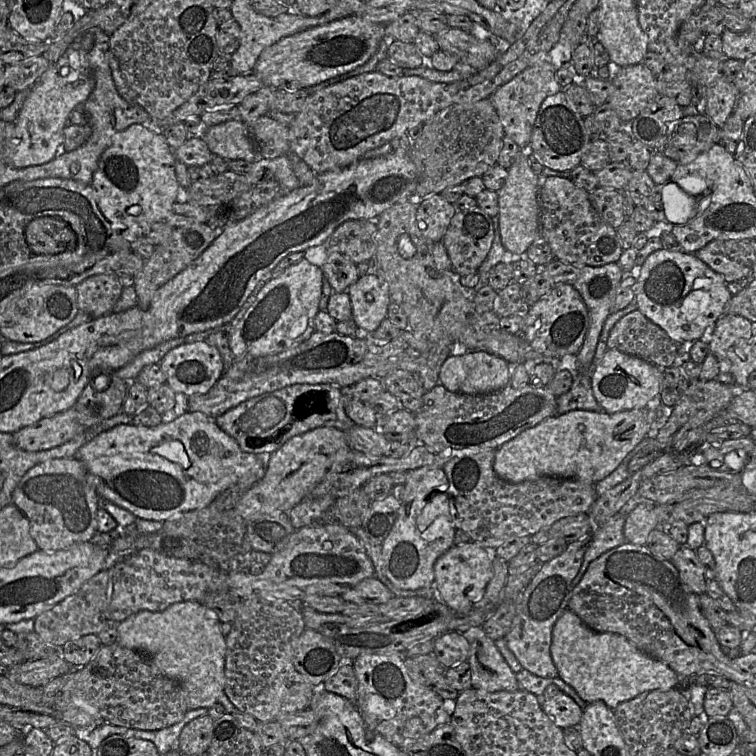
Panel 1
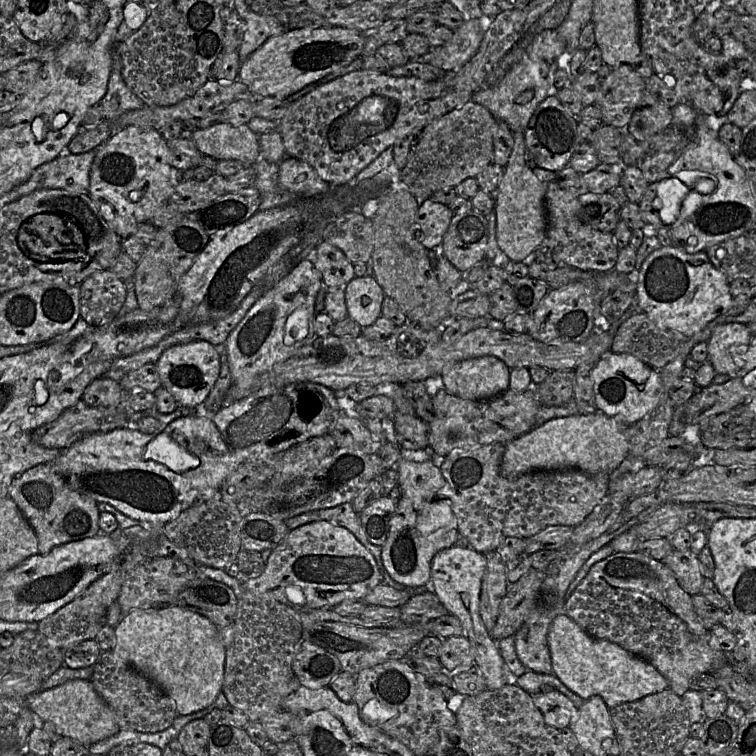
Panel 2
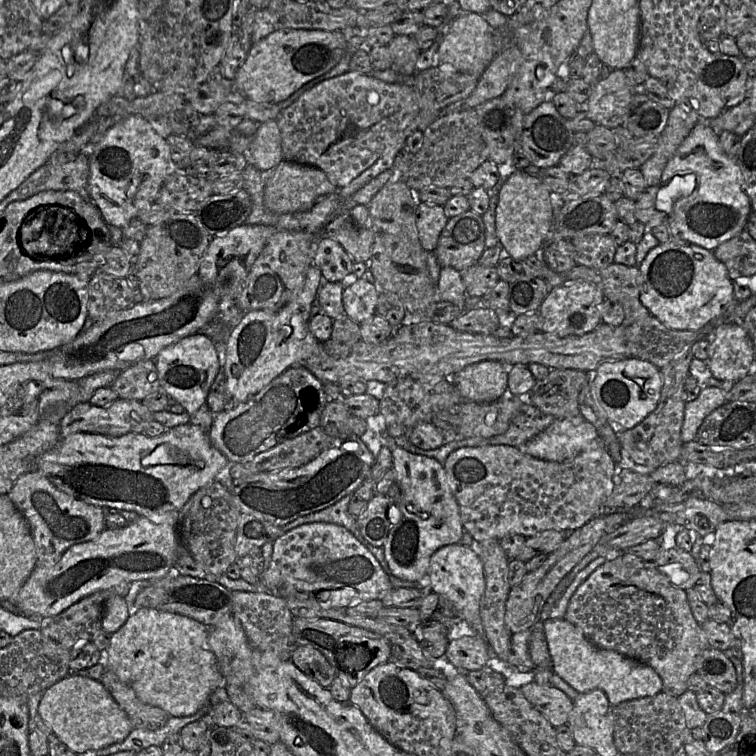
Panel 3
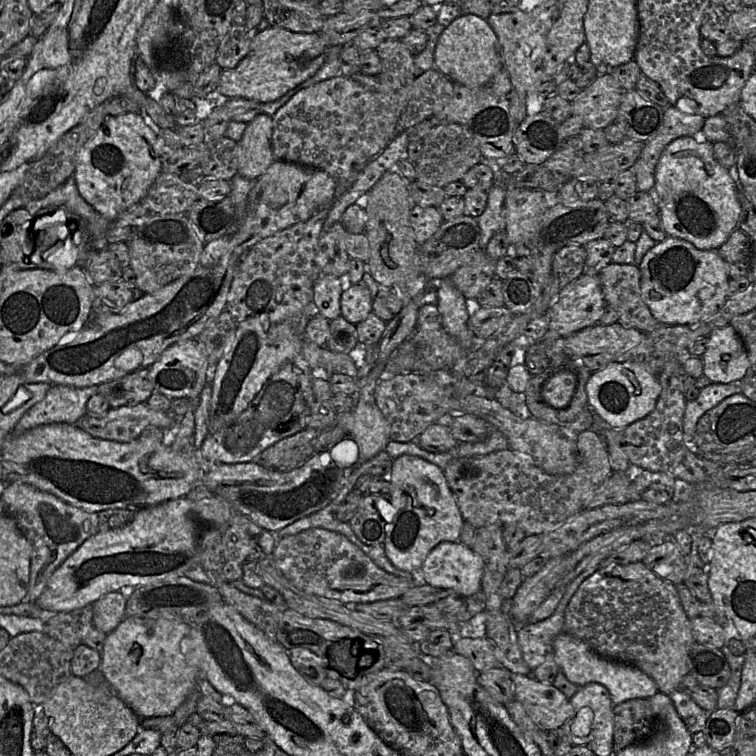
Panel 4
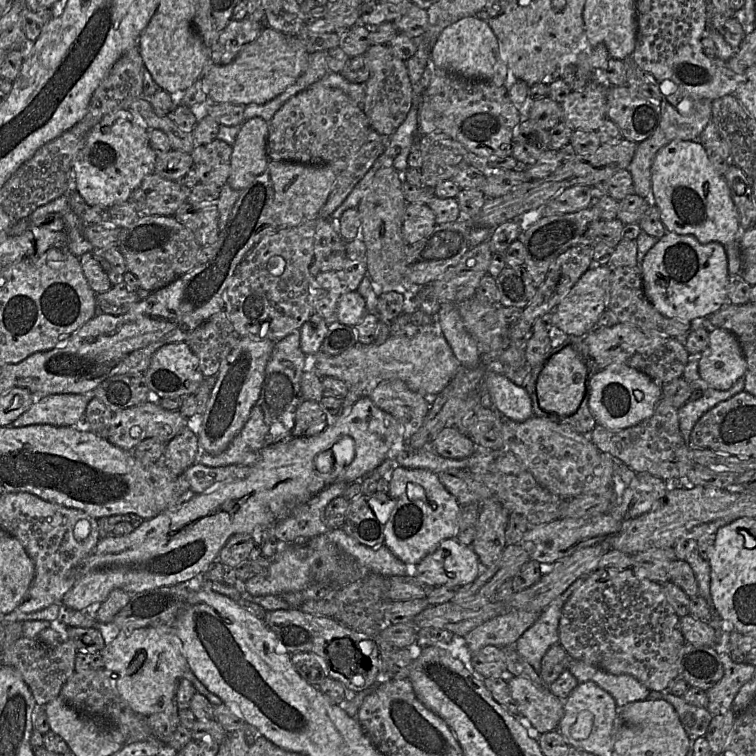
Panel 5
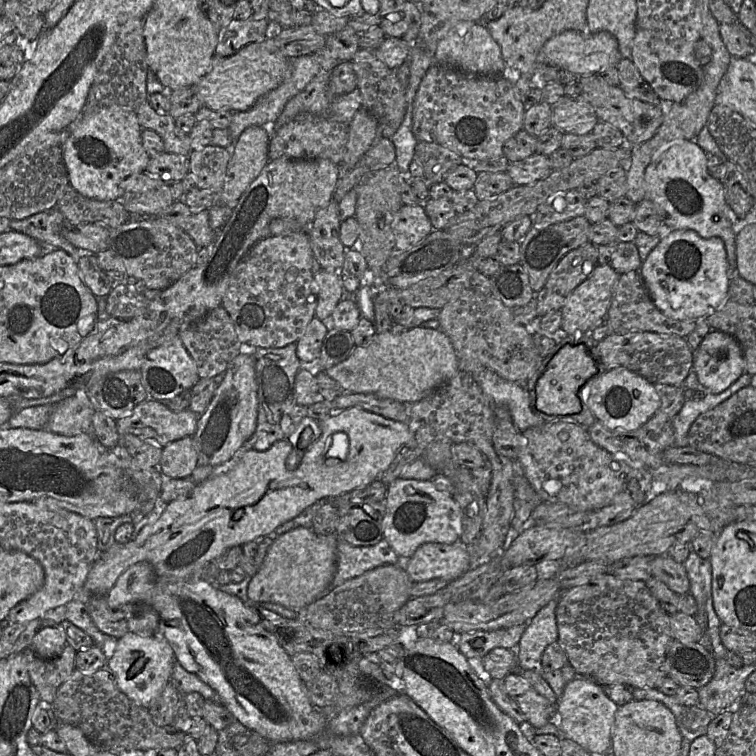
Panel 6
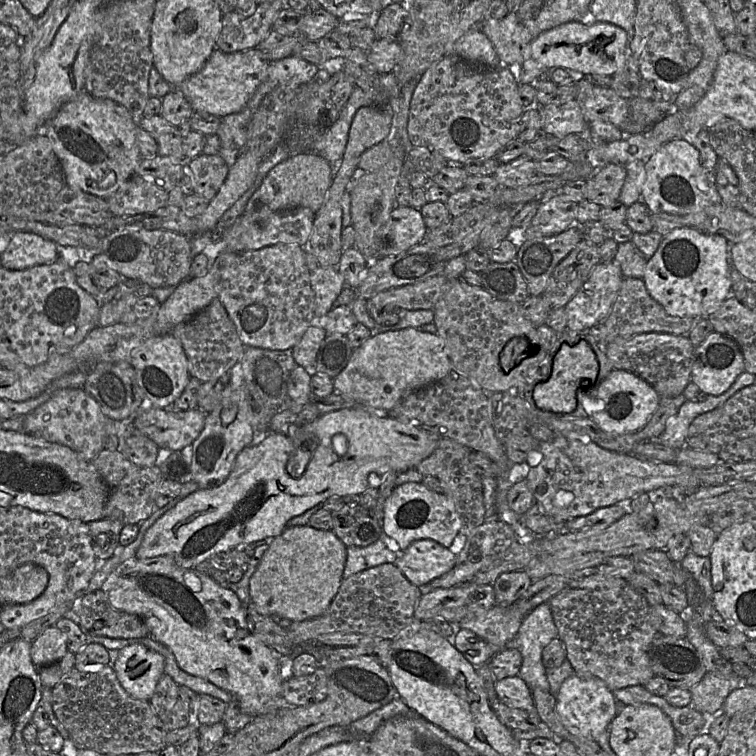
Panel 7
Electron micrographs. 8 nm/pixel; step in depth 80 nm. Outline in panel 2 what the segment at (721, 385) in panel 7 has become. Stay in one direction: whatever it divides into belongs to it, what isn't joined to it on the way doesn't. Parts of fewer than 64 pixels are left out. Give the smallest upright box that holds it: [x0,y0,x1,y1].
[708,322,753,378]

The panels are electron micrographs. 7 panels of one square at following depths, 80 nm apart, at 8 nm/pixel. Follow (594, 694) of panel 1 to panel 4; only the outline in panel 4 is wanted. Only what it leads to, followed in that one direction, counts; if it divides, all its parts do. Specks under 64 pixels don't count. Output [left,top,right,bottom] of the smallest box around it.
[552,631,659,705]

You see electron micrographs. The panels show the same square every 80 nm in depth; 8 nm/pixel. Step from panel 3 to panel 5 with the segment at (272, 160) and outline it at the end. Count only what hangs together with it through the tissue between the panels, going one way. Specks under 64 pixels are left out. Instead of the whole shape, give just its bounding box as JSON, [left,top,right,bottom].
[227,117,269,191]

